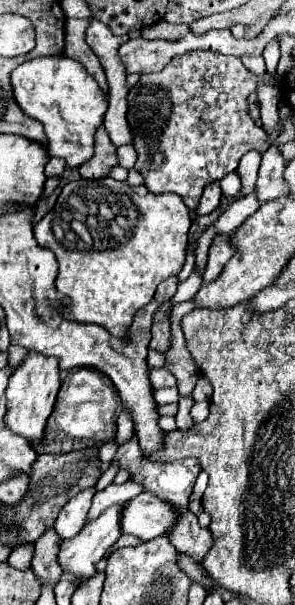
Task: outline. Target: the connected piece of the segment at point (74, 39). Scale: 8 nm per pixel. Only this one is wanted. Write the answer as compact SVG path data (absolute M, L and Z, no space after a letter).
M67 19L65 21L65 55L83 63L87 73L101 85L105 97L109 99L109 85L107 85L105 69L101 61L97 59L97 55L85 43L85 27L87 27L87 19Z

